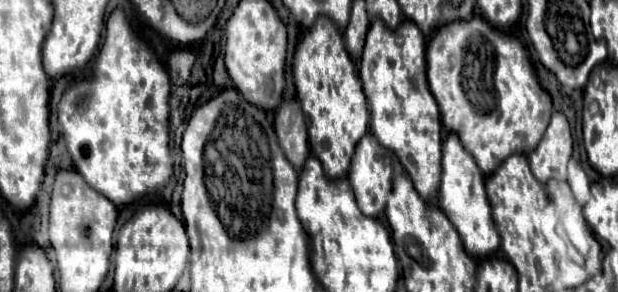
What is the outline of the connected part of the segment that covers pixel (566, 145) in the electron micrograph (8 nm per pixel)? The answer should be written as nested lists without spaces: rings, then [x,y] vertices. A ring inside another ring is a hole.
[[[555,111],[539,145],[527,155],[531,173],[539,183],[547,183],[549,179],[565,181],[571,153],[573,153],[573,137],[569,121],[563,113]]]

